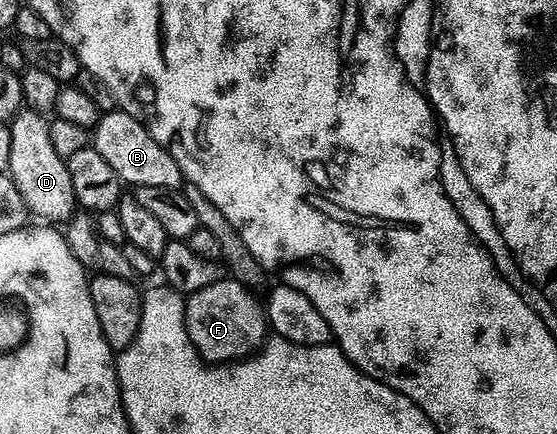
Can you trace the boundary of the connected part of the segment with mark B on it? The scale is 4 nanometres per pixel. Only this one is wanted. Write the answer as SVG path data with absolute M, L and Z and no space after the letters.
M116 111L100 116L93 130L93 147L101 154L109 167L117 171L117 175L123 181L124 186L134 187L169 187L179 189L184 184L185 178L181 167L169 155L169 151L133 115Z

